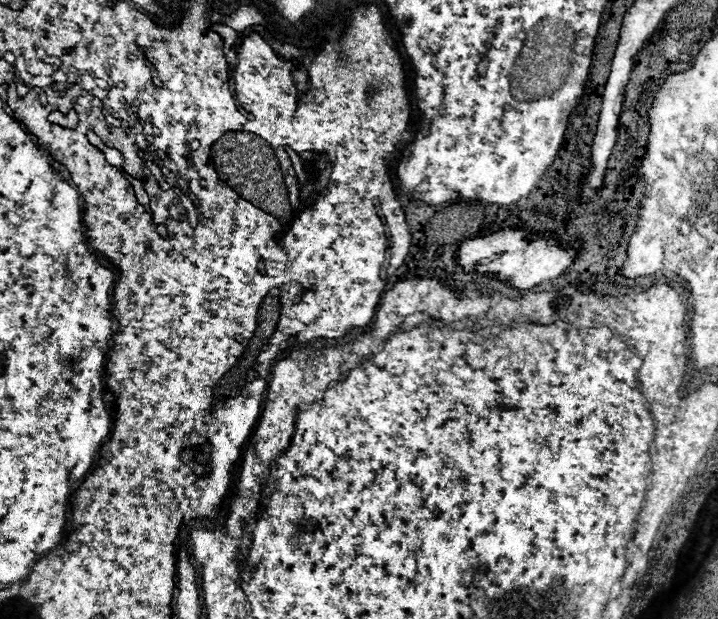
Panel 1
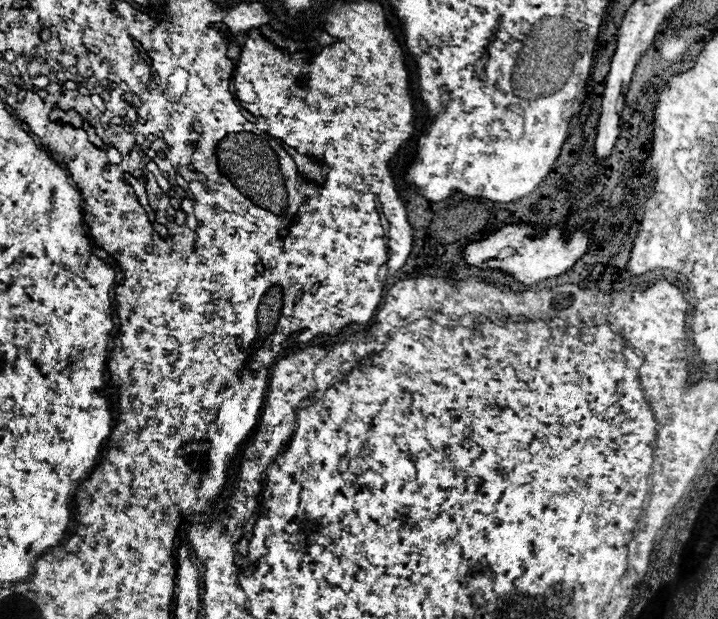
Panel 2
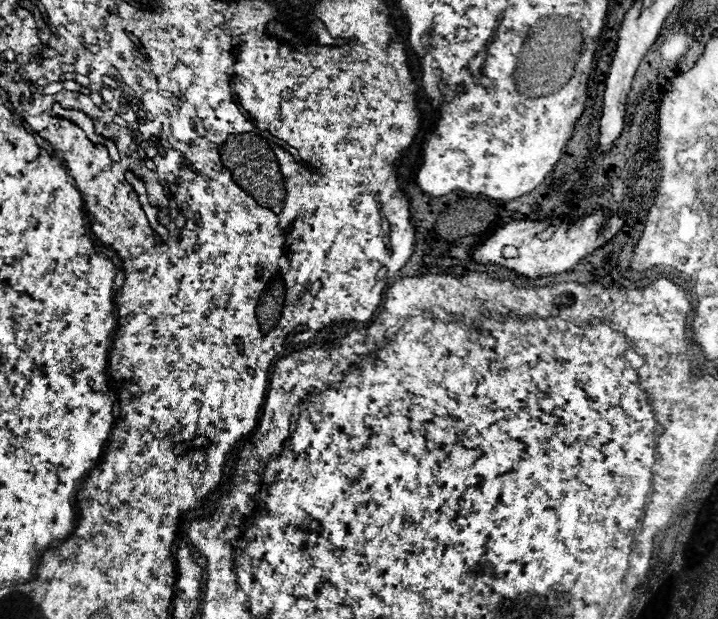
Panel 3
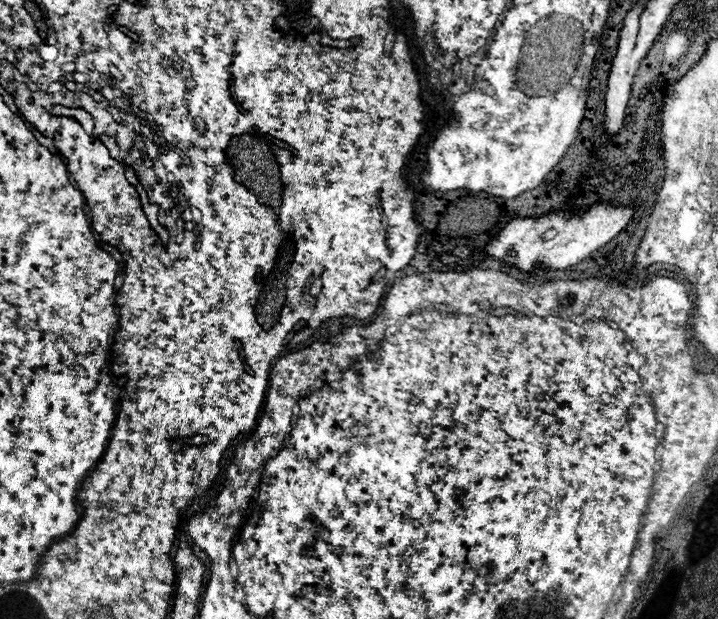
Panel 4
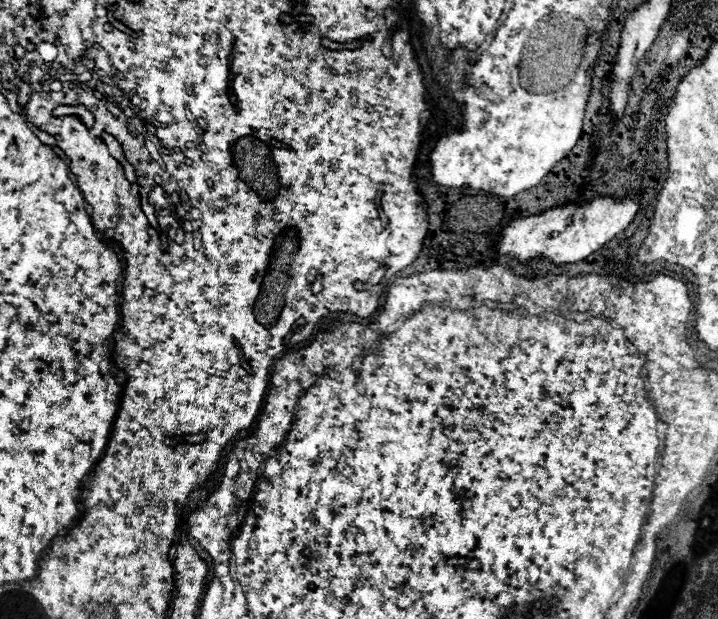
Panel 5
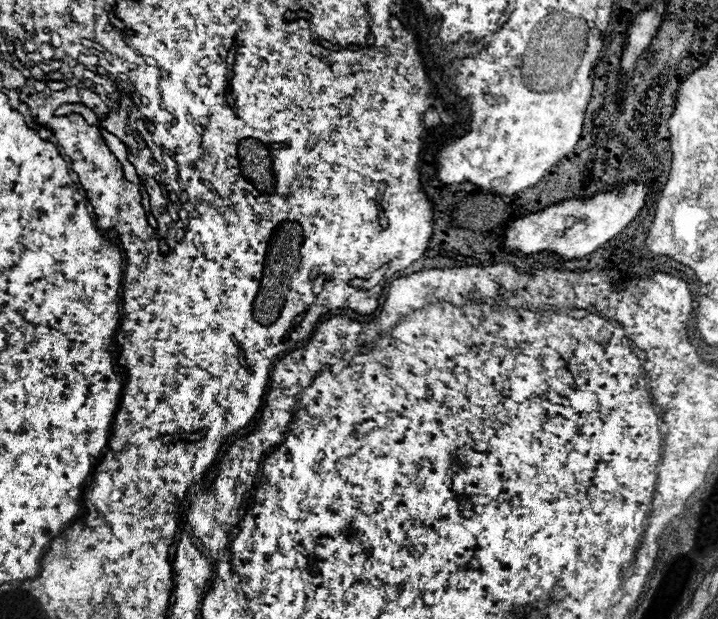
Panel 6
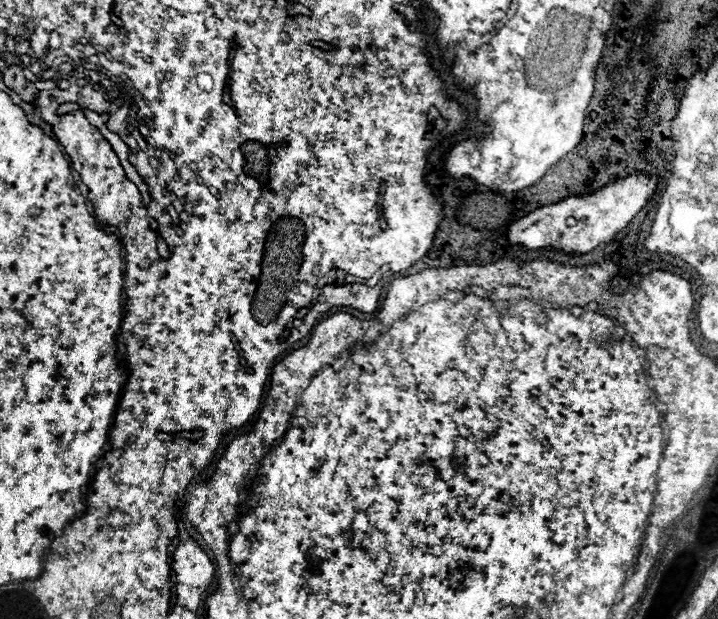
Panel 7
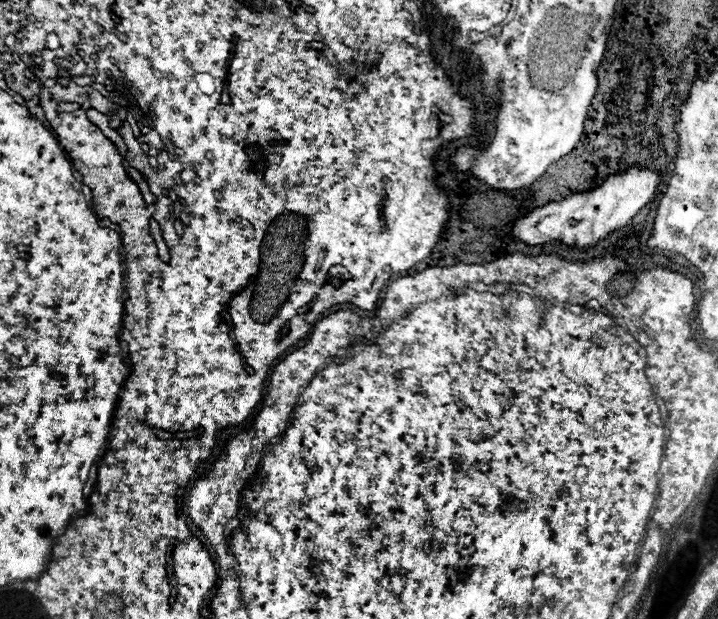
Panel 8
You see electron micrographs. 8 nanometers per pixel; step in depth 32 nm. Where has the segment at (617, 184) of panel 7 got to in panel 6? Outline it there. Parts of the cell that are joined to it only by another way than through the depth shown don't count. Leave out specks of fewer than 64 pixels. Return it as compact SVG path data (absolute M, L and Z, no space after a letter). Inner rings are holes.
M626 184L620 190L600 192L588 200L564 200L562 204L548 206L536 214L510 222L504 232L504 250L524 258L536 252L548 252L556 260L580 260L620 234L644 206L646 194L648 186Z

